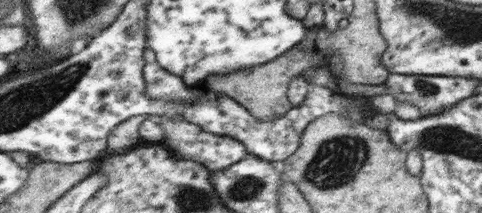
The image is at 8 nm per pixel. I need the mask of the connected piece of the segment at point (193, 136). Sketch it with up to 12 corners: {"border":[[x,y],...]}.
{"border":[[158,115],[162,144],[182,160],[222,171],[246,159],[241,140]]}

